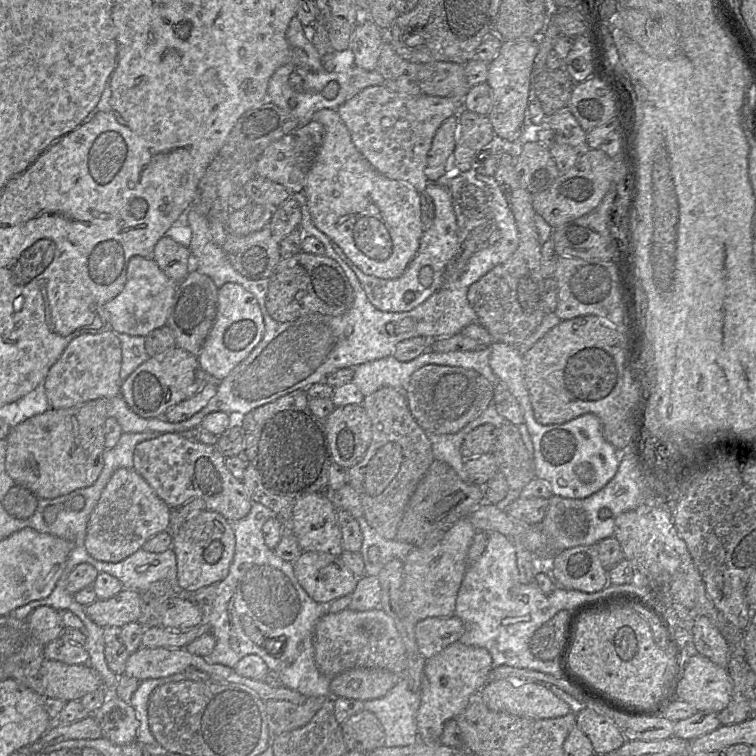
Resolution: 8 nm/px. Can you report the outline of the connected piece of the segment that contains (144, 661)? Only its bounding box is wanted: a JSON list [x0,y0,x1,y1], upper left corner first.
[124,647,207,681]

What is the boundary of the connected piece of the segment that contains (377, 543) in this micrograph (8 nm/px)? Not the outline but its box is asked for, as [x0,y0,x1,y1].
[356,517,413,577]

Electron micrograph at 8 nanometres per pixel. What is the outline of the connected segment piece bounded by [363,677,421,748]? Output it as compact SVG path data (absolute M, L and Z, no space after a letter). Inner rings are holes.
M404 678L382 698L363 702L363 709L372 712L385 732L384 747L405 747L420 742L417 731L417 712L420 692L413 692Z

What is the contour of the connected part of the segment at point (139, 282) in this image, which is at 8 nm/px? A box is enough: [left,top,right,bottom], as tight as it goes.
[105,256,177,337]

